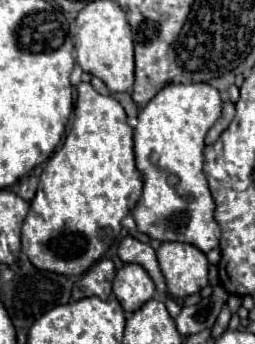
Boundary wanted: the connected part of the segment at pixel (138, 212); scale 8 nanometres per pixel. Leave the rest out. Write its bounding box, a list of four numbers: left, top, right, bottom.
[131,82,221,254]

